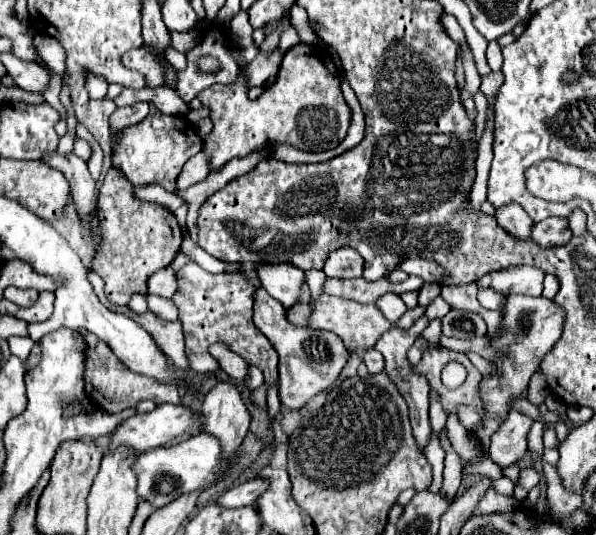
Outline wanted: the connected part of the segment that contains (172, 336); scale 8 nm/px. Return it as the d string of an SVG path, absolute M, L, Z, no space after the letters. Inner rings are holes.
M122 307L118 309L126 315L132 315L132 319L136 323L140 323L156 341L156 345L170 357L170 361L178 367L178 369L188 369L188 359L184 353L184 335L182 335L182 325L180 321L164 321L154 313L134 313L130 307Z

